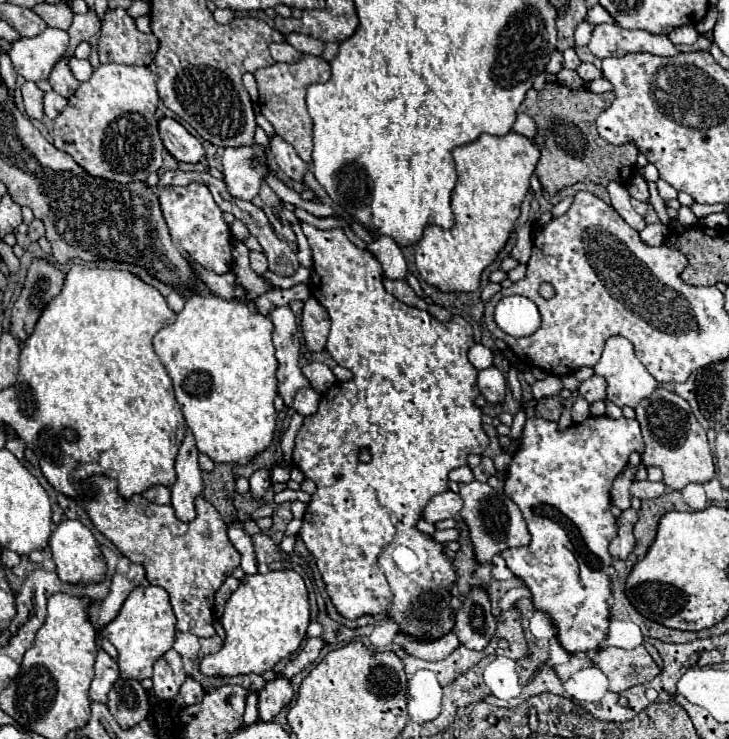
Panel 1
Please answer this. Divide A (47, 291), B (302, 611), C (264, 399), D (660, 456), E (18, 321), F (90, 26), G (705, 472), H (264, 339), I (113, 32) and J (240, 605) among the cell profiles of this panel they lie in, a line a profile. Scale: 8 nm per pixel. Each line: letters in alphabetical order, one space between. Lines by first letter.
A E
B J
C H
D G
F
I

